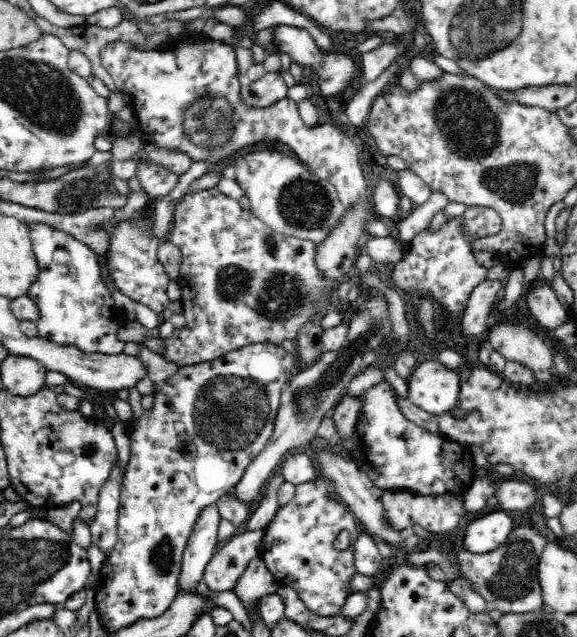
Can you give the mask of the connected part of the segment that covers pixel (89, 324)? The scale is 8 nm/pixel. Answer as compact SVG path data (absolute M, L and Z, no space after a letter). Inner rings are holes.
M29 223L28 231L39 272L29 285L28 297L37 304L40 315L34 322L38 337L58 345L73 345L82 353L123 353L126 341L117 337L117 328L126 323L119 314L111 291L101 278L101 270L95 251L84 242L47 223ZM57 248L66 248L70 254L66 264L53 259Z

